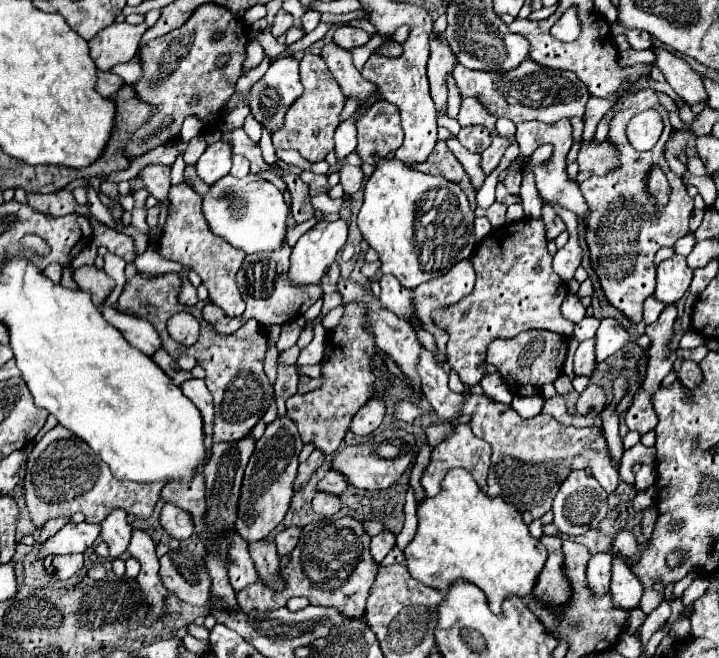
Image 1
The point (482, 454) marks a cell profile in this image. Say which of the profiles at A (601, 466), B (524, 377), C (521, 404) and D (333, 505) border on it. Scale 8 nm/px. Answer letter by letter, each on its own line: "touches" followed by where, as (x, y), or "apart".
A: touches (491, 452)
B: apart
C: apart
D: apart

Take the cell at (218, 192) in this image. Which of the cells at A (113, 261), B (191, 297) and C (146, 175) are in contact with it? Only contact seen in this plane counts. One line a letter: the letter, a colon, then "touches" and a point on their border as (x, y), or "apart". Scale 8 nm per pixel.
A: apart
B: apart
C: apart

